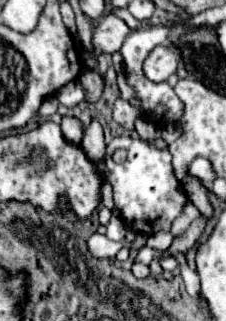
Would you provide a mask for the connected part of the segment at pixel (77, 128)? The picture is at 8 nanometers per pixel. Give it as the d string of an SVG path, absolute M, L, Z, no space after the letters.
M64 116L64 136L72 144L80 144L82 142L84 128L82 128L82 122L76 116Z

